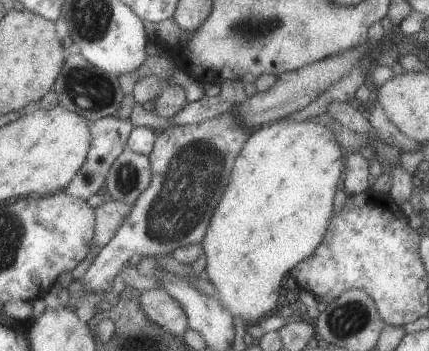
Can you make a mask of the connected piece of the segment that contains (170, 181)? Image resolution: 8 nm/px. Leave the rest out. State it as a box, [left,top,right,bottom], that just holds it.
[80,104,256,292]

